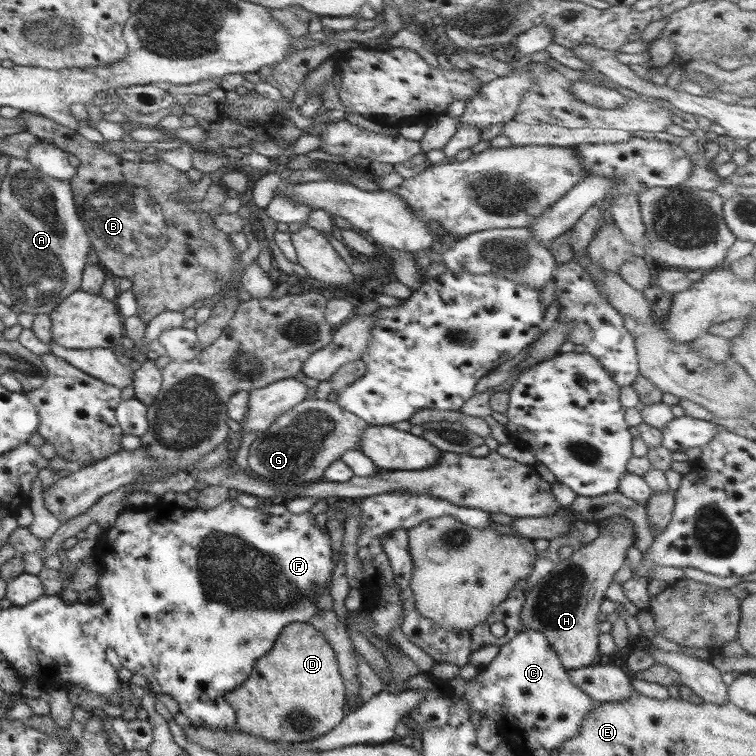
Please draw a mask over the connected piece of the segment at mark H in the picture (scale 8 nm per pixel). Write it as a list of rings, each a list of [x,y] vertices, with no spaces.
[[[613,517],[598,537],[581,548],[575,548],[569,557],[561,558],[555,563],[554,570],[543,575],[526,593],[520,611],[523,628],[535,630],[545,637],[565,669],[575,670],[597,661],[599,605],[604,599],[604,591],[613,582],[614,574],[625,564],[625,551],[633,542],[631,521]]]

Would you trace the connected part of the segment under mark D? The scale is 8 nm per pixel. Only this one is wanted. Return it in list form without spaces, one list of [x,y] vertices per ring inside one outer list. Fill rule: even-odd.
[[[293,622],[283,627],[277,636],[273,648],[257,660],[249,678],[239,686],[224,694],[226,704],[234,711],[236,730],[249,736],[280,743],[300,743],[311,741],[334,726],[337,726],[346,713],[343,679],[338,671],[333,650],[325,638],[307,622]]]

